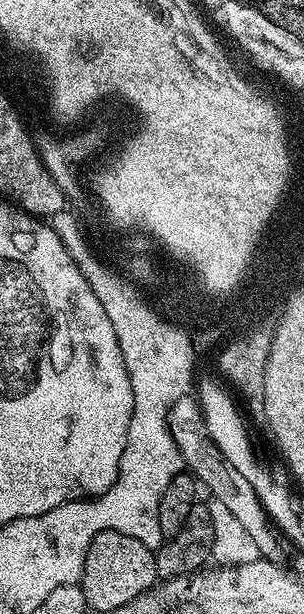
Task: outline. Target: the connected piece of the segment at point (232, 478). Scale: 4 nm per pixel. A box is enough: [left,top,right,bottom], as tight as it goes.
[170,397,285,564]

